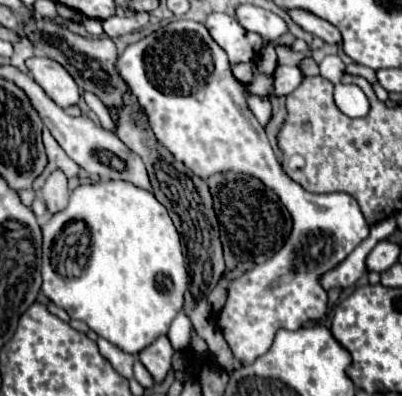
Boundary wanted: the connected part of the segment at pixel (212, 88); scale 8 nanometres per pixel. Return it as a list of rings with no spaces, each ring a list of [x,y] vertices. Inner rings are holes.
[[[176,20],[168,26],[152,32],[136,44],[130,44],[124,54],[116,62],[118,74],[128,84],[130,92],[138,102],[138,112],[146,114],[148,128],[156,136],[156,142],[162,144],[174,160],[182,162],[188,170],[198,178],[208,178],[216,172],[238,172],[258,178],[266,188],[270,188],[280,202],[286,206],[292,218],[292,232],[286,238],[284,246],[266,262],[256,264],[240,278],[230,282],[226,304],[216,314],[216,326],[220,328],[226,344],[230,346],[234,358],[240,366],[252,364],[258,356],[266,354],[272,346],[276,330],[298,330],[304,322],[314,322],[326,316],[328,294],[322,288],[322,274],[334,270],[344,258],[364,240],[368,238],[368,224],[358,208],[358,202],[350,194],[312,194],[306,192],[300,184],[296,184],[276,160],[272,146],[266,138],[264,128],[256,122],[256,118],[246,110],[246,96],[242,94],[242,84],[232,76],[226,52],[210,38],[204,24],[194,20]],[[168,88],[194,88],[190,94],[168,92]]]

